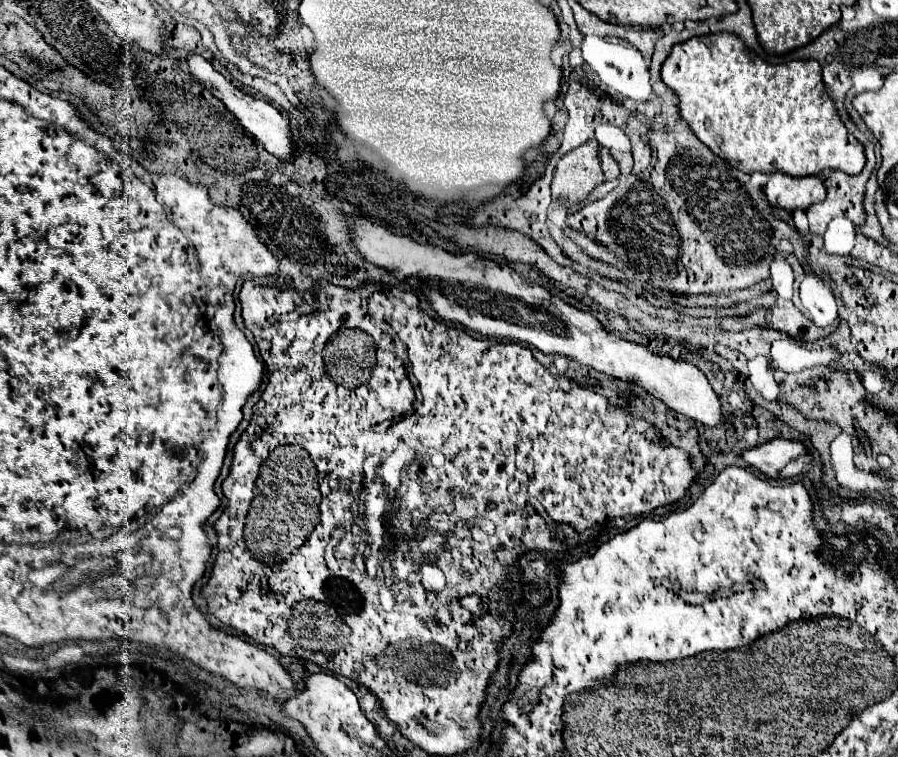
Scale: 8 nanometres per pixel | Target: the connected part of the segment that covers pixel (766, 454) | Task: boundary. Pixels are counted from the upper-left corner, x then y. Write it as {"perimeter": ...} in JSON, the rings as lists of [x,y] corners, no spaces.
{"perimeter":[[[781,438],[743,450],[741,458],[769,480],[793,478],[803,470],[805,464],[811,462],[811,454],[801,442]]]}

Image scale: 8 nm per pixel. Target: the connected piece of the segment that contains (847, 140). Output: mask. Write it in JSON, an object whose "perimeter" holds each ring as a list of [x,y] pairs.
{"perimeter":[[[707,34],[673,46],[661,66],[661,80],[677,96],[681,120],[687,122],[693,134],[709,146],[715,156],[737,170],[747,174],[781,172],[791,178],[803,178],[817,176],[827,168],[845,174],[859,174],[865,166],[863,146],[839,120],[833,100],[825,94],[821,66],[815,60],[793,60],[775,66],[761,60],[755,52],[749,52],[735,34]]]}

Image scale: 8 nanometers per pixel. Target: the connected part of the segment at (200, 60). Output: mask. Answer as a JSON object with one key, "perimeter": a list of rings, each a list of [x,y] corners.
{"perimeter":[[[189,54],[187,58],[187,66],[189,66],[189,72],[193,78],[197,78],[201,82],[201,86],[205,90],[209,90],[217,100],[221,100],[225,104],[225,108],[235,114],[235,118],[241,122],[241,126],[251,132],[263,146],[269,154],[281,158],[281,160],[289,160],[291,158],[291,152],[293,152],[293,146],[291,146],[291,132],[289,132],[289,120],[275,108],[271,106],[269,102],[265,100],[259,100],[259,98],[253,98],[249,94],[245,94],[243,90],[239,90],[237,86],[233,86],[225,76],[221,76],[219,72],[215,72],[215,68],[211,66],[211,62],[207,62],[203,56],[197,56],[197,54]]]}

